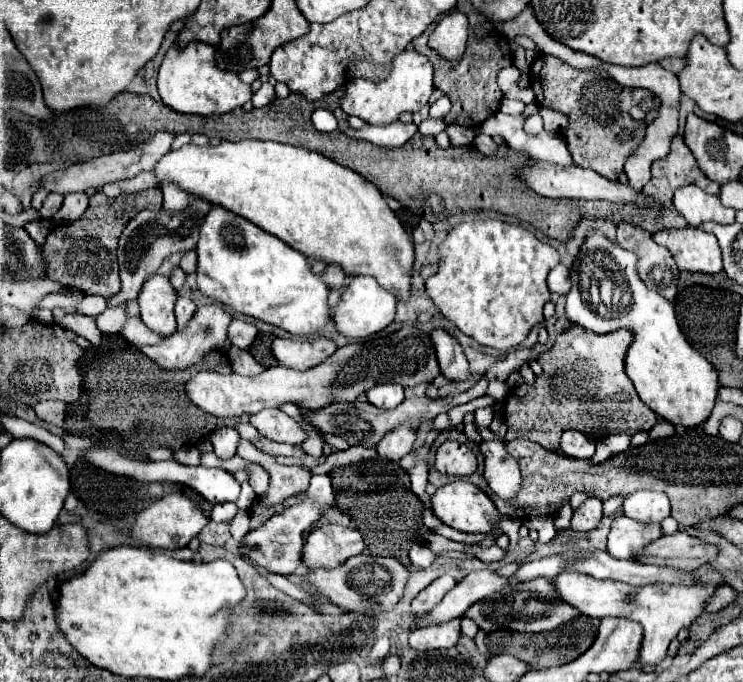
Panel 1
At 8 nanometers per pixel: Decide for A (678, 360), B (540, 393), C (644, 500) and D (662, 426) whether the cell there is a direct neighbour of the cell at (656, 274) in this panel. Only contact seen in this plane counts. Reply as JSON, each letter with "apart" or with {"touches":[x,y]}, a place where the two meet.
{"A":{"touches":[639,274]},"B":"apart","C":"apart","D":"apart"}

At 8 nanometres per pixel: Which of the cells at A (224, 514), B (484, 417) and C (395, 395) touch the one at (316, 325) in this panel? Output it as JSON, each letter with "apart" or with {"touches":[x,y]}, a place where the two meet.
{"A":"apart","B":"apart","C":"apart"}

